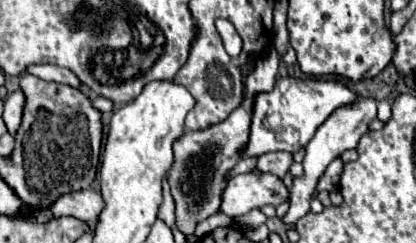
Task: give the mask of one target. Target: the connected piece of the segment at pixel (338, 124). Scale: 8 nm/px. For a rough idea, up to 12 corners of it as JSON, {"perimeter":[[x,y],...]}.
{"perimeter":[[376,99],[336,109],[306,145],[304,177],[294,177],[286,225],[310,211],[328,163],[376,119]]}

